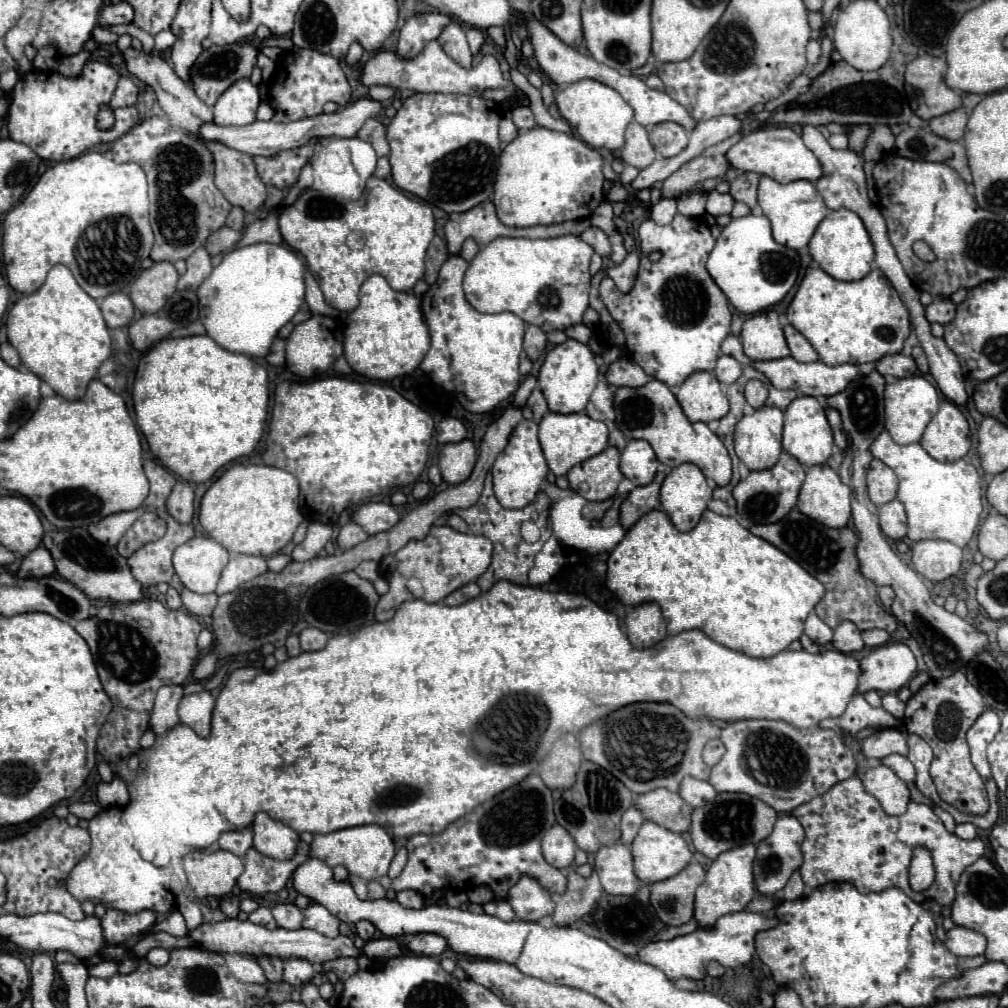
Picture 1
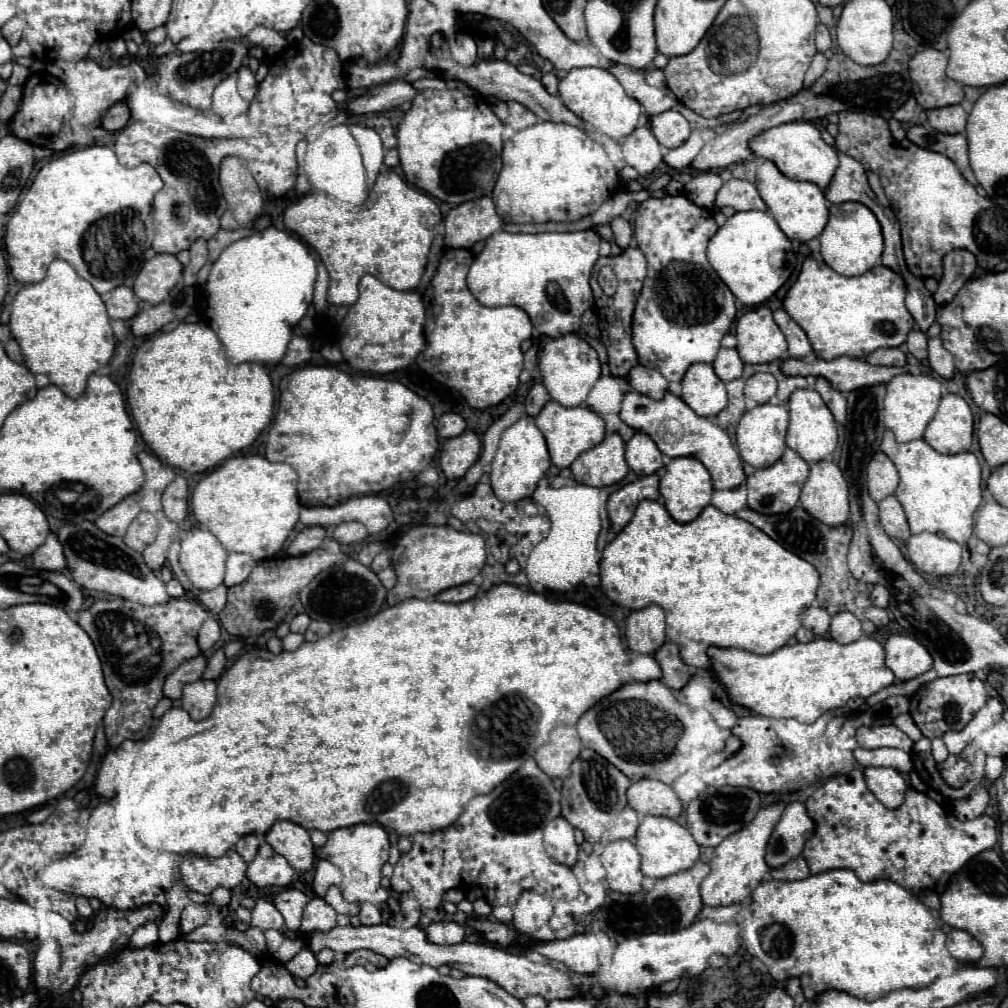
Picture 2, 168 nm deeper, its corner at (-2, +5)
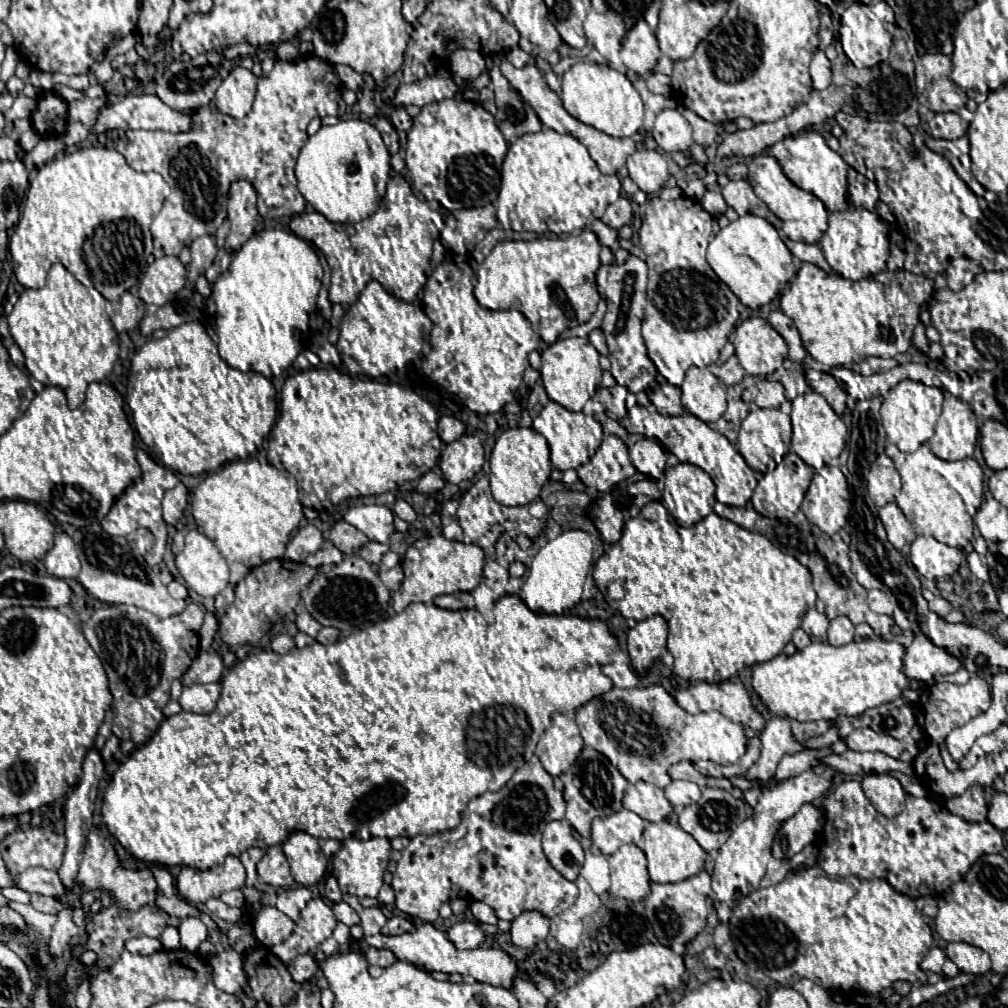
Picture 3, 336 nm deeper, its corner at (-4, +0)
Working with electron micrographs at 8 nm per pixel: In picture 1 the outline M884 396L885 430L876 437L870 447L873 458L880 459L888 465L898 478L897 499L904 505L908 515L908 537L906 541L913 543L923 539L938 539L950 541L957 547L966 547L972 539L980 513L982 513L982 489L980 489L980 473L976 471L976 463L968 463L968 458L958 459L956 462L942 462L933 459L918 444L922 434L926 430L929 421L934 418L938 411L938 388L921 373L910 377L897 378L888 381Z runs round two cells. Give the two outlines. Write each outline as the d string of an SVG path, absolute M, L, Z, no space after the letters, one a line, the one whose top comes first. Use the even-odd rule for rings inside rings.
M921 373L910 377L897 378L888 381L884 396L885 431L891 435L898 445L910 445L921 441L929 421L938 411L938 388Z
M883 430L870 447L873 458L880 459L888 465L898 478L897 499L904 505L908 515L908 537L906 541L913 543L923 539L938 539L950 541L957 547L966 547L972 539L980 513L982 513L982 489L980 489L980 473L976 471L976 463L968 463L968 458L958 459L956 462L942 462L933 459L918 443L898 445L888 431Z

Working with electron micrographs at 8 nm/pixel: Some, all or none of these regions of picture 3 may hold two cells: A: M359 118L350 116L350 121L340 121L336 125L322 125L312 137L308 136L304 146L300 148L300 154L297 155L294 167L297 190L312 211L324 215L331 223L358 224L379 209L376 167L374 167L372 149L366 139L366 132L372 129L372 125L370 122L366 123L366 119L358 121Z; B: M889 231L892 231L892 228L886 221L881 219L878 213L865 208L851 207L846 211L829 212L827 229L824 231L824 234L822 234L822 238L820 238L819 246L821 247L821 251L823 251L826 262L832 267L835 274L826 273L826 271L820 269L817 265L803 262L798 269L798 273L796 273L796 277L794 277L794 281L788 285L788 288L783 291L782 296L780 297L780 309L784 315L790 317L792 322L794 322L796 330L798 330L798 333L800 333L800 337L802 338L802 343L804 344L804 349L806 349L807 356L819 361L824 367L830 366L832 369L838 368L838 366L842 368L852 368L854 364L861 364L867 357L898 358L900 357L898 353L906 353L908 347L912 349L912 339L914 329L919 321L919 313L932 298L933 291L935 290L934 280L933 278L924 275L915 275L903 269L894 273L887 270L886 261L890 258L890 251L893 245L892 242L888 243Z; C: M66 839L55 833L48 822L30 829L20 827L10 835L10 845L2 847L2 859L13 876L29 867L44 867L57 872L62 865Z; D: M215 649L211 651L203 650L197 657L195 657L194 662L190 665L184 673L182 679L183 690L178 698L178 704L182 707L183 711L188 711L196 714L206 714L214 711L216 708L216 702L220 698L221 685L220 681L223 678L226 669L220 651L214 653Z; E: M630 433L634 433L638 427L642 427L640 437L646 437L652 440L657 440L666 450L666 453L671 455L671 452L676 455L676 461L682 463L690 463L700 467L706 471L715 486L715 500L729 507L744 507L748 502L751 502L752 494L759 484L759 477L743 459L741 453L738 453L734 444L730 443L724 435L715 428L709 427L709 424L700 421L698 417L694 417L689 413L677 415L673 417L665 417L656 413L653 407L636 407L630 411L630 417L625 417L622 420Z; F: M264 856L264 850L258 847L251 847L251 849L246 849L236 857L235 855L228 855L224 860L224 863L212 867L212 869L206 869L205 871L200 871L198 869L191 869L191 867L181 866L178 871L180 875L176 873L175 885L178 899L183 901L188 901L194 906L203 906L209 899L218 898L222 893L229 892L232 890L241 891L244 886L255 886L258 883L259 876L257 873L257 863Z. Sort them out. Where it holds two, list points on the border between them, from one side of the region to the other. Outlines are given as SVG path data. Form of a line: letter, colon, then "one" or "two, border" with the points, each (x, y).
A: one
B: two, border (886, 270), (858, 280), (852, 280), (837, 273), (835, 274)
C: one
D: two, border (218, 682), (194, 682), (183, 686)
E: one
F: two, border (239, 857), (246, 875), (245, 885)

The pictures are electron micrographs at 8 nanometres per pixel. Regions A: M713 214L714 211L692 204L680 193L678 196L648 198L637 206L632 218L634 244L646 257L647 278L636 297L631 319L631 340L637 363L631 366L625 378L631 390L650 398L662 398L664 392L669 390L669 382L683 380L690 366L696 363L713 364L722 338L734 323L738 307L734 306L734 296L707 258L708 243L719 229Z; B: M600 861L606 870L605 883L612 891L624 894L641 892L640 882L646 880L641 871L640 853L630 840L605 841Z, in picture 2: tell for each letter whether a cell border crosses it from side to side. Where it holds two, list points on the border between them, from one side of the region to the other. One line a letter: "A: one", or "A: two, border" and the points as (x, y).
A: two, border (637, 363), (640, 362), (652, 366), (668, 382)
B: one

